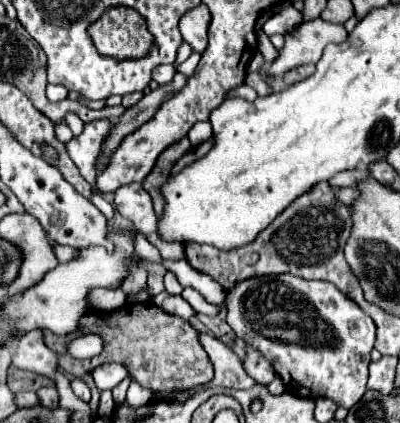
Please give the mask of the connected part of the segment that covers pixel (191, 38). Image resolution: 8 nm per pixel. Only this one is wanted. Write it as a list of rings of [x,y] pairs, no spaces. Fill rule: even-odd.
[[[203,3],[199,7],[187,11],[181,17],[181,21],[179,21],[181,35],[193,47],[193,51],[199,51],[199,53],[205,51],[205,47],[207,47],[207,27],[209,27],[209,21],[211,21],[209,9]]]

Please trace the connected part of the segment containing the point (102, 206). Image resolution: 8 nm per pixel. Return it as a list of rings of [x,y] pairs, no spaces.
[[[93,192],[91,202],[104,214],[107,220],[110,220],[114,215],[114,208],[106,202],[99,193]]]

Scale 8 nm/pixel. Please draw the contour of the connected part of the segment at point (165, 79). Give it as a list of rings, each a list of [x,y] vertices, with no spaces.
[[[159,65],[153,69],[153,81],[157,81],[159,85],[163,83],[169,83],[173,79],[173,73],[175,73],[175,65]]]

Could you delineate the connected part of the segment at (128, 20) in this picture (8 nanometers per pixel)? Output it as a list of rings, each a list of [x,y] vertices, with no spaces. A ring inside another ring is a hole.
[[[115,7],[103,13],[89,27],[89,35],[99,53],[115,59],[139,59],[151,47],[145,19],[129,7]]]

